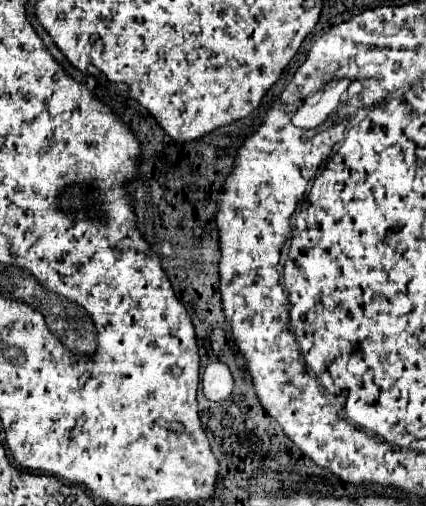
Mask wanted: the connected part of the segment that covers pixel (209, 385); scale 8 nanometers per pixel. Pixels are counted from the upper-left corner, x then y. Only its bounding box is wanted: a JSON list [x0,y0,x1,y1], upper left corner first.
[202,362,234,402]

